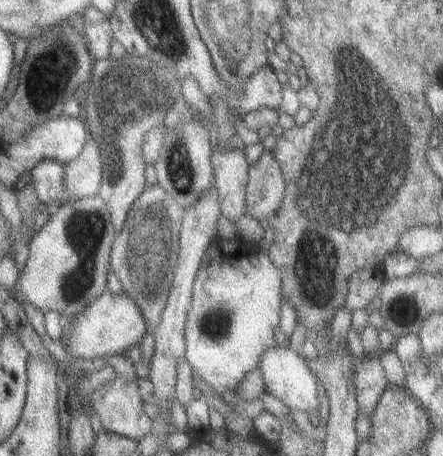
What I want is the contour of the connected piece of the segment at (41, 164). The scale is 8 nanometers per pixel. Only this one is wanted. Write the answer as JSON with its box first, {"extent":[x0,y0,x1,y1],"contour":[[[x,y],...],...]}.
{"extent":[29,160,65,205],"contour":[[[41,160],[29,170],[35,197],[43,204],[61,205],[61,201],[65,201],[62,177],[62,164],[56,161]]]}

